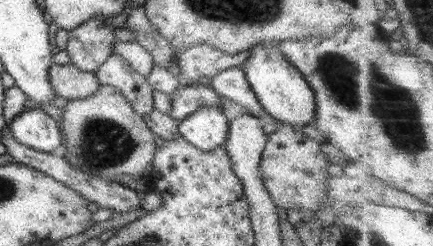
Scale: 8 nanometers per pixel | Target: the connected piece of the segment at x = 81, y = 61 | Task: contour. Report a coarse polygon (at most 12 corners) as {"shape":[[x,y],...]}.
{"shape":[[95,16],[68,32],[70,64],[93,73],[111,55],[114,28]]}

